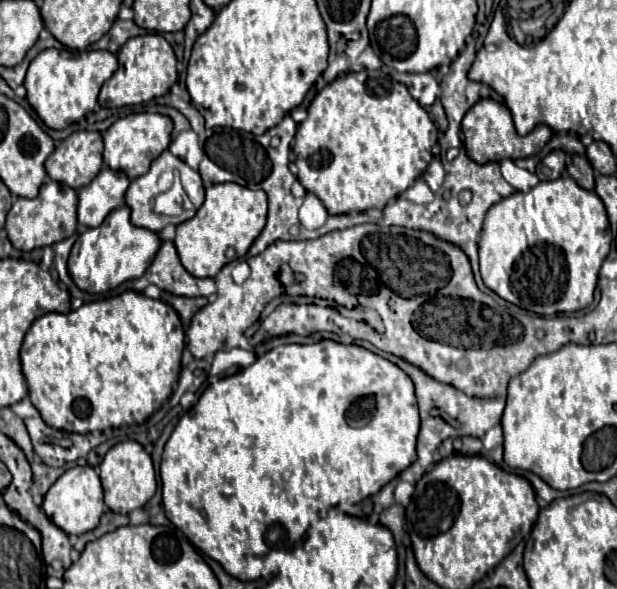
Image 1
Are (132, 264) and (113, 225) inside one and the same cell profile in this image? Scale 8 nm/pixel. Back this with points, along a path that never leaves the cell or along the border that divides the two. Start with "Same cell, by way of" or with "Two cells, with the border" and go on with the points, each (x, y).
Same cell, by way of (133, 260), (119, 256), (119, 247), (123, 225)

